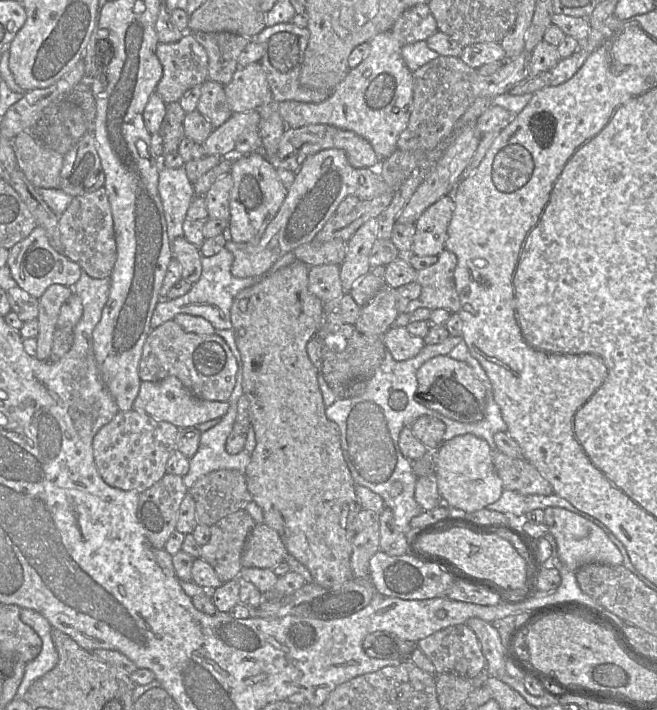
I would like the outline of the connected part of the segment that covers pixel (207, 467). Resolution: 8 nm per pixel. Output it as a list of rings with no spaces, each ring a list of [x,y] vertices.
[[[237,362],[236,382],[228,400],[227,413],[212,428],[200,435],[196,453],[189,459],[189,470],[182,477],[186,488],[190,488],[201,476],[221,469],[233,469],[245,473],[251,454],[244,449],[237,454],[229,454],[225,449],[226,440],[232,430],[237,413],[243,379],[243,364]]]

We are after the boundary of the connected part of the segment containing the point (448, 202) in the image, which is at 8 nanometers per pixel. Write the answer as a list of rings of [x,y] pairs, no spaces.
[[[444,196],[427,208],[414,223],[416,232],[411,254],[437,257],[445,248],[448,226],[455,203],[451,196]]]

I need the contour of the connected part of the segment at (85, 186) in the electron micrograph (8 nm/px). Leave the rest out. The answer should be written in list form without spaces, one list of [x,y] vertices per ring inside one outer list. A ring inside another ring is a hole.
[[[87,132],[64,155],[59,179],[59,190],[76,197],[104,186],[105,174],[92,132]]]

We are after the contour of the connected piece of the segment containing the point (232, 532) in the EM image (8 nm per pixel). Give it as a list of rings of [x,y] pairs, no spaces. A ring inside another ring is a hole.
[[[241,509],[210,526],[210,540],[201,546],[200,558],[211,565],[223,583],[241,574],[241,556],[255,525],[246,509]]]

